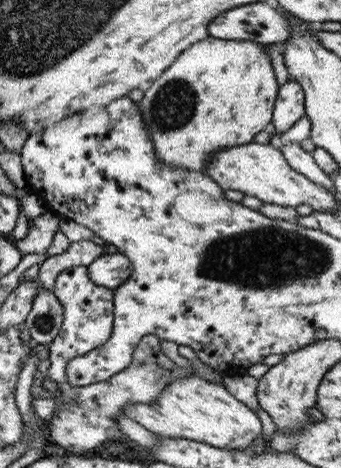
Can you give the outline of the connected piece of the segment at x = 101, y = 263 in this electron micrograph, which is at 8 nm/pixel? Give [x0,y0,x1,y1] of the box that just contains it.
[86,252,132,289]

